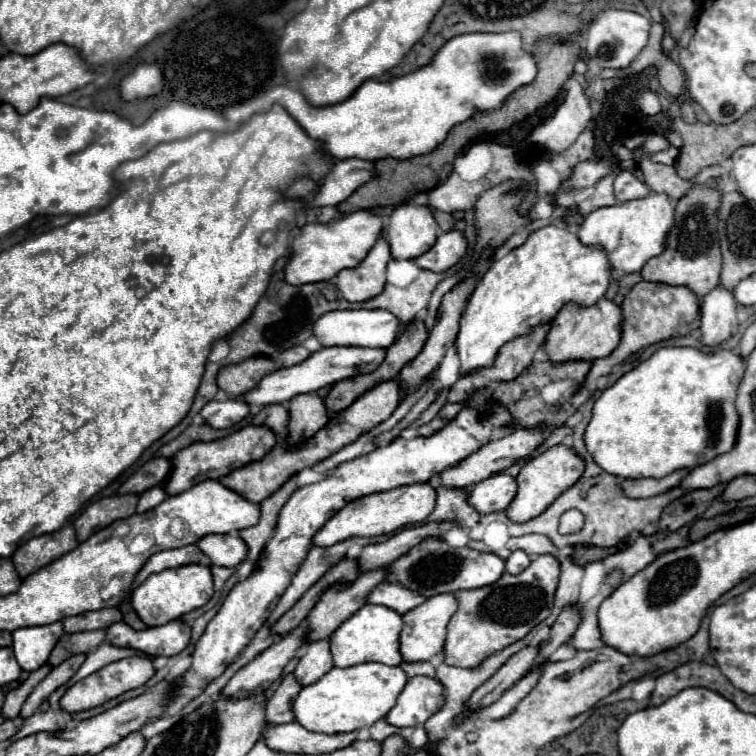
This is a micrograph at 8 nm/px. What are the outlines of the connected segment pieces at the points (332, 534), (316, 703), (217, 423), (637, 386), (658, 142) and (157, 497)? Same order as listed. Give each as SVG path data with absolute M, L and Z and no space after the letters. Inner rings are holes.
M426 482L426 484L414 484L414 486L400 486L388 492L378 492L370 494L358 500L348 502L340 512L336 512L312 538L314 546L328 548L334 546L336 542L354 538L354 536L382 536L382 534L392 534L402 526L412 526L418 522L424 522L428 514L432 512L436 502L436 490Z
M378 662L356 664L350 668L332 668L318 682L304 686L294 700L296 722L310 732L340 734L354 732L362 726L372 726L384 718L396 704L398 694L406 686L408 676L400 666L384 666Z
M212 400L200 410L200 414L204 416L206 424L214 428L230 428L250 414L250 404L246 404L244 400L226 400L226 402Z
M660 348L658 352L654 352L646 362L642 362L640 366L636 366L634 370L626 372L614 386L606 388L602 392L602 396L594 402L592 408L592 420L584 432L584 442L586 442L586 450L590 452L590 456L594 458L594 462L606 470L608 474L620 476L620 478L664 478L670 472L682 470L682 468L696 468L702 466L710 460L714 460L720 454L726 454L732 450L734 442L736 442L736 434L738 434L738 412L734 408L734 400L736 400L736 390L740 384L740 378L744 374L744 360L736 354L736 352L716 352L716 354L704 354L700 350L694 348Z
M652 134L652 136L648 138L648 142L644 142L644 146L642 146L644 154L652 154L652 152L668 150L668 148L670 148L668 140L666 140L664 136L658 136L658 134Z
M156 486L156 488L152 488L152 490L146 490L144 494L140 494L140 500L138 500L136 512L142 514L142 512L146 512L146 510L158 506L164 498L166 498L166 494L164 494L164 490L160 490L160 486Z

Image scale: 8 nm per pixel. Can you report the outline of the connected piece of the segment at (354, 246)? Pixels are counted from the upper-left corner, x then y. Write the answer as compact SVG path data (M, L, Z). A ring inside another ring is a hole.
M358 210L332 224L308 224L298 230L292 242L292 258L286 264L286 282L294 286L332 280L344 268L356 268L368 252L374 248L384 232L384 218L370 212Z

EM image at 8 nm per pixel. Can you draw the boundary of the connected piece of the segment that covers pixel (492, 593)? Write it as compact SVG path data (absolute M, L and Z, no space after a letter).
M538 556L518 576L502 574L492 586L458 592L458 610L450 618L444 642L444 662L460 668L478 668L488 656L522 640L534 626L544 622L552 612L560 564L554 556Z

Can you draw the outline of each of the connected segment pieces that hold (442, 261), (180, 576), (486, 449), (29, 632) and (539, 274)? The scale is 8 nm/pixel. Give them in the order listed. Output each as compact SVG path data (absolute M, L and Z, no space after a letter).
M448 230L448 232L442 232L438 236L432 250L422 254L414 262L424 270L444 272L444 270L452 268L466 254L466 248L468 248L468 242L466 242L464 232Z
M188 564L188 566L162 570L158 574L148 576L132 592L132 608L136 610L136 614L146 626L162 626L204 606L212 598L212 594L214 594L214 588L212 588L210 568L200 564Z
M538 426L536 430L512 430L512 434L504 436L502 440L498 442L488 442L486 446L482 446L478 452L470 454L466 460L462 460L458 466L452 466L452 468L446 468L440 478L442 478L442 486L446 488L470 488L472 484L478 484L486 478L490 478L492 474L496 472L502 472L506 470L508 466L512 466L516 460L520 458L526 458L538 444L544 442L548 434Z
M60 622L52 626L32 626L12 632L12 652L22 670L34 672L46 664L52 648L62 636Z
M550 224L534 230L522 246L492 260L470 294L456 336L460 374L466 376L492 366L506 342L530 334L540 324L550 324L568 302L578 306L596 304L610 284L610 276L606 254L584 246L568 228Z

